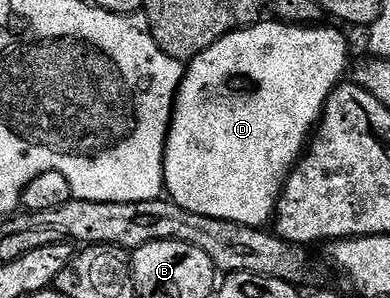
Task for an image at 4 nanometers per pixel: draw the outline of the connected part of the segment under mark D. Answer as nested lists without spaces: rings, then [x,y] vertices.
[[[263,19],[254,25],[248,25],[246,29],[239,29],[236,33],[230,33],[221,38],[217,43],[213,43],[213,47],[209,47],[203,53],[198,53],[196,57],[186,66],[183,81],[179,84],[179,94],[175,97],[175,112],[171,114],[171,128],[167,130],[167,146],[163,152],[163,183],[165,186],[165,193],[170,200],[175,204],[181,206],[185,211],[196,213],[197,215],[205,215],[213,219],[221,219],[229,223],[239,223],[241,225],[252,225],[254,227],[263,227],[268,224],[275,216],[275,210],[279,204],[279,198],[283,195],[283,189],[287,186],[287,180],[291,178],[291,172],[294,171],[295,166],[299,164],[305,150],[308,148],[309,142],[313,136],[313,130],[319,123],[320,117],[323,116],[323,108],[329,99],[329,95],[335,86],[344,80],[343,72],[348,72],[349,61],[347,65],[347,41],[335,29],[315,29],[319,27],[308,27],[306,25],[289,25],[285,21],[278,19]]]

